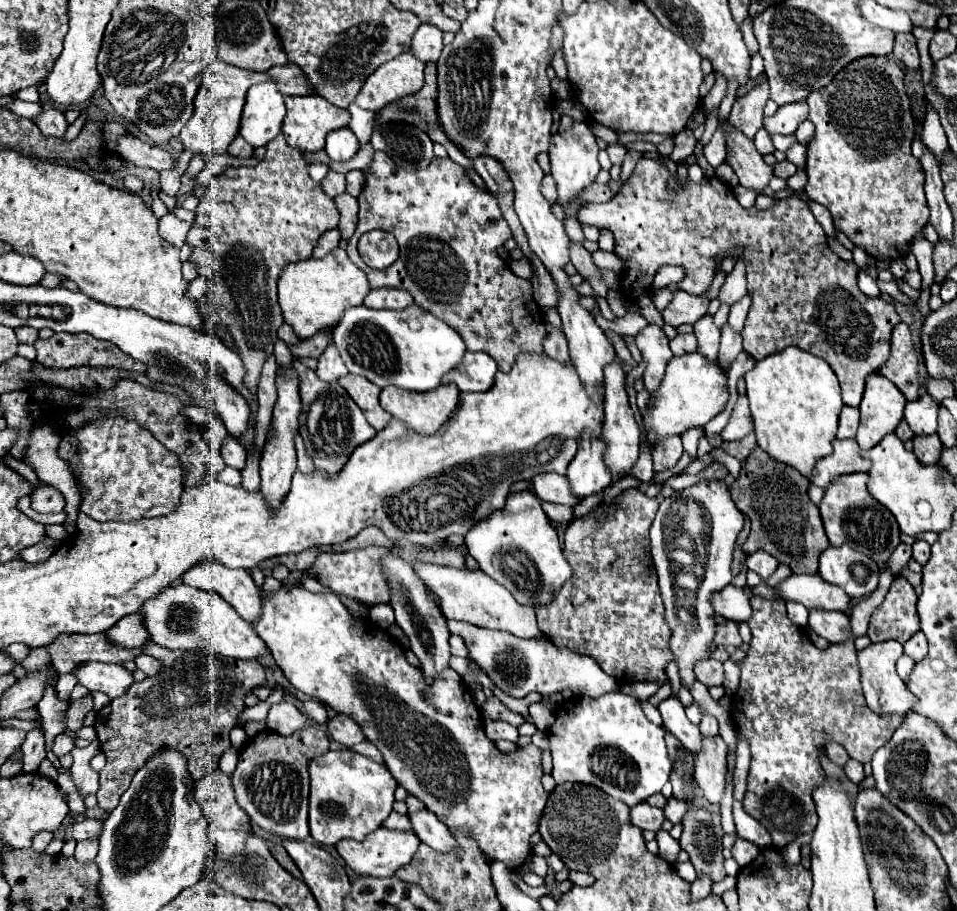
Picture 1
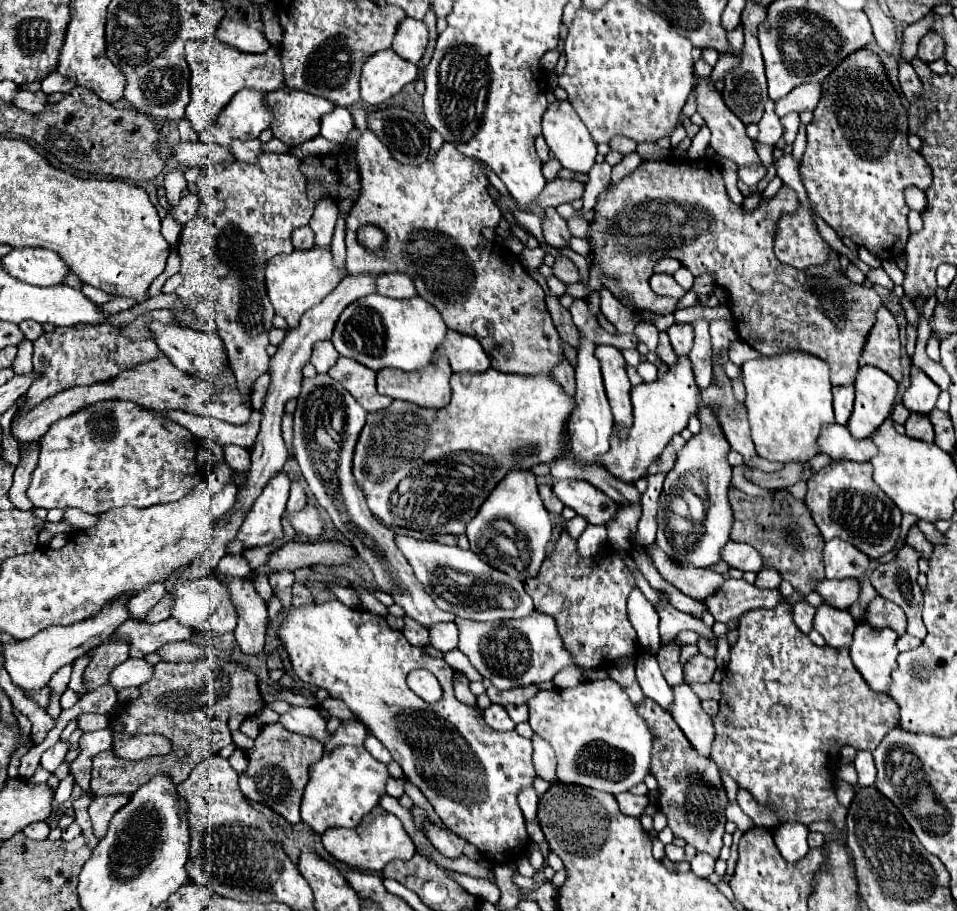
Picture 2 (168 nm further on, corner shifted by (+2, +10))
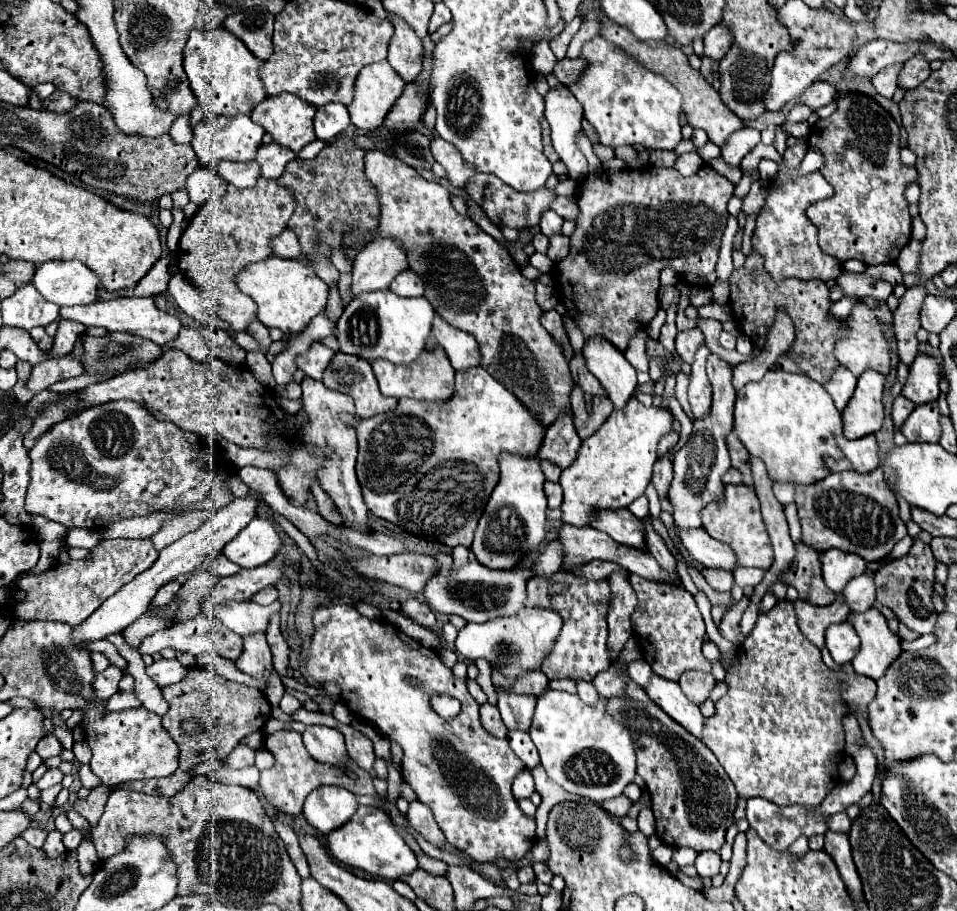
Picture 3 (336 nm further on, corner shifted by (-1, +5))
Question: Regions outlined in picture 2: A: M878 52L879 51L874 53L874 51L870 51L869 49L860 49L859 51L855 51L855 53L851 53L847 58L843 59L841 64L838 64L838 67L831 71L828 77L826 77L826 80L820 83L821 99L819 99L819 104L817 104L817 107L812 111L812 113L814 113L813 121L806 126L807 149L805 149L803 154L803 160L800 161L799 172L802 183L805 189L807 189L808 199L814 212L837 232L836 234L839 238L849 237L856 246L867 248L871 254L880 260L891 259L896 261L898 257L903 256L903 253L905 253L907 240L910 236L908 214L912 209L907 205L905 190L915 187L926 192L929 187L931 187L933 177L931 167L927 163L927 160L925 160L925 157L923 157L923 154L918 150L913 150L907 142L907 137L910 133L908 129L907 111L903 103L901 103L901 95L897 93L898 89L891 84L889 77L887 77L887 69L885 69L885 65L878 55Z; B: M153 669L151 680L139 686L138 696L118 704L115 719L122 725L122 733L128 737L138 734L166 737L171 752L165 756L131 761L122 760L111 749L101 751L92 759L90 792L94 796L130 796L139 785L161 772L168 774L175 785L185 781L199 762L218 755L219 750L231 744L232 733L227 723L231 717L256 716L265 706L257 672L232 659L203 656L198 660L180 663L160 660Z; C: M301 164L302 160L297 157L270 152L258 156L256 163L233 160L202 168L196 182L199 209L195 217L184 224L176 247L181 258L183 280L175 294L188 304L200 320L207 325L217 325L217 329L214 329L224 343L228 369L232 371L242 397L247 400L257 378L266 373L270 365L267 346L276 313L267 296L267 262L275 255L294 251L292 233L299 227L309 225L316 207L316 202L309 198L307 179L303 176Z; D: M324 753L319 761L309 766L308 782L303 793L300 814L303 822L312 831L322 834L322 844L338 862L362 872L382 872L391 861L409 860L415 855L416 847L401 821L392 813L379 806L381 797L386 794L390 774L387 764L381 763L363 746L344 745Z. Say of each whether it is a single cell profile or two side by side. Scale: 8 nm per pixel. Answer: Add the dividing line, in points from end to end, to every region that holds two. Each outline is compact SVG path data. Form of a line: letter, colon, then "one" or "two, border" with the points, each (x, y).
A: one
B: one
C: one
D: two, border (378, 806), (376, 805), (354, 827), (331, 827), (321, 833)

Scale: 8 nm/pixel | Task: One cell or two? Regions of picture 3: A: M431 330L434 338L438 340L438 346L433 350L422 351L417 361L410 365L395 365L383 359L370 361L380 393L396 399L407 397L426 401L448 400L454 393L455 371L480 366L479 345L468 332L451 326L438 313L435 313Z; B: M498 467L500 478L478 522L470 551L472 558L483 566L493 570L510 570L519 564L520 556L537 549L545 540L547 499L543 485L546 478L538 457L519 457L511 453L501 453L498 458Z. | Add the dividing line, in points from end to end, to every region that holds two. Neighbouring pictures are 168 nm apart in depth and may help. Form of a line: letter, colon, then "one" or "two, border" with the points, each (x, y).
A: two, border (438, 344), (445, 352), (454, 371)
B: one

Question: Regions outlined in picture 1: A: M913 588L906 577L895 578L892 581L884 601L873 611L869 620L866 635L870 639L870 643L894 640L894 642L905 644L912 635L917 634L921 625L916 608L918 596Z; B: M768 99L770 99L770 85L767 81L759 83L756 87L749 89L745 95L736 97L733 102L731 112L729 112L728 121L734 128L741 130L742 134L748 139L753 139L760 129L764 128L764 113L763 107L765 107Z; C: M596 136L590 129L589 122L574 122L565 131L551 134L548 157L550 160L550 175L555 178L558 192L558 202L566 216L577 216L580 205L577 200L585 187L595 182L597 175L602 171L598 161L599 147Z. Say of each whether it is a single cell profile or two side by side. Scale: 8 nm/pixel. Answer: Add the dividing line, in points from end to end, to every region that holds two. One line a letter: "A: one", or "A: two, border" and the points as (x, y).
A: one
B: one
C: one

